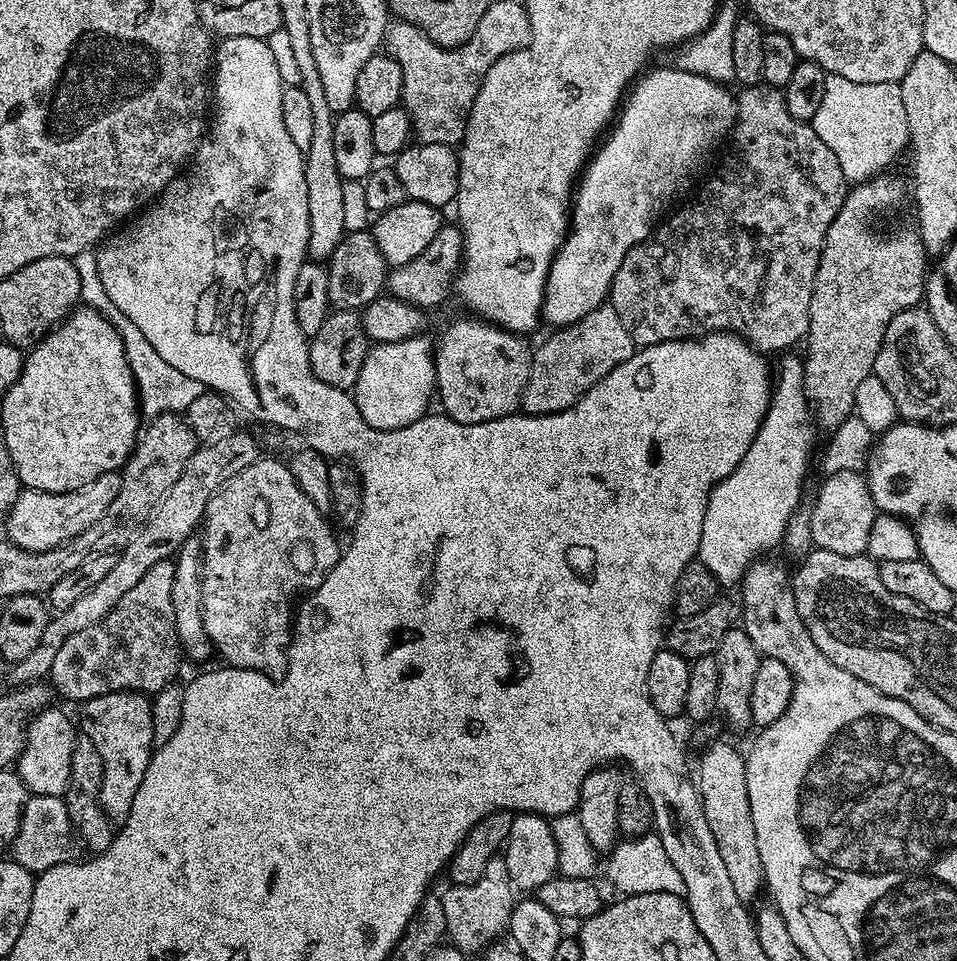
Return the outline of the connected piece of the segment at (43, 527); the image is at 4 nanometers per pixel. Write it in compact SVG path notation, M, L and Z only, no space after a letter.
M107 472L102 474L102 478L73 492L21 491L18 502L14 502L14 506L6 514L7 539L17 544L22 550L31 552L50 550L54 546L64 544L70 538L82 534L82 530L94 526L94 522L98 522L98 518L106 514L106 506L110 506L110 502L118 498L121 483L120 472Z

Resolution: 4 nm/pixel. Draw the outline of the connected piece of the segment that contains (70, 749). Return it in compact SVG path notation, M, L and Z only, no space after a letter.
M56 707L45 708L28 725L28 741L24 744L20 759L14 765L15 771L33 796L63 797L68 790L70 758L74 758L78 728L73 717L71 720L62 709Z

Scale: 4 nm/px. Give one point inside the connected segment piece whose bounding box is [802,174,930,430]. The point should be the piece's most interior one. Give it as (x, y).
(864, 277)

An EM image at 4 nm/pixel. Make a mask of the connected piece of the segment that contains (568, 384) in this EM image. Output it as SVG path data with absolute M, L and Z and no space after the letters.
M611 306L590 310L586 318L576 324L561 327L548 336L532 352L532 369L526 382L526 390L520 399L520 408L530 416L545 416L566 410L578 402L580 395L590 390L614 366L626 362L634 351L634 345L622 318Z

